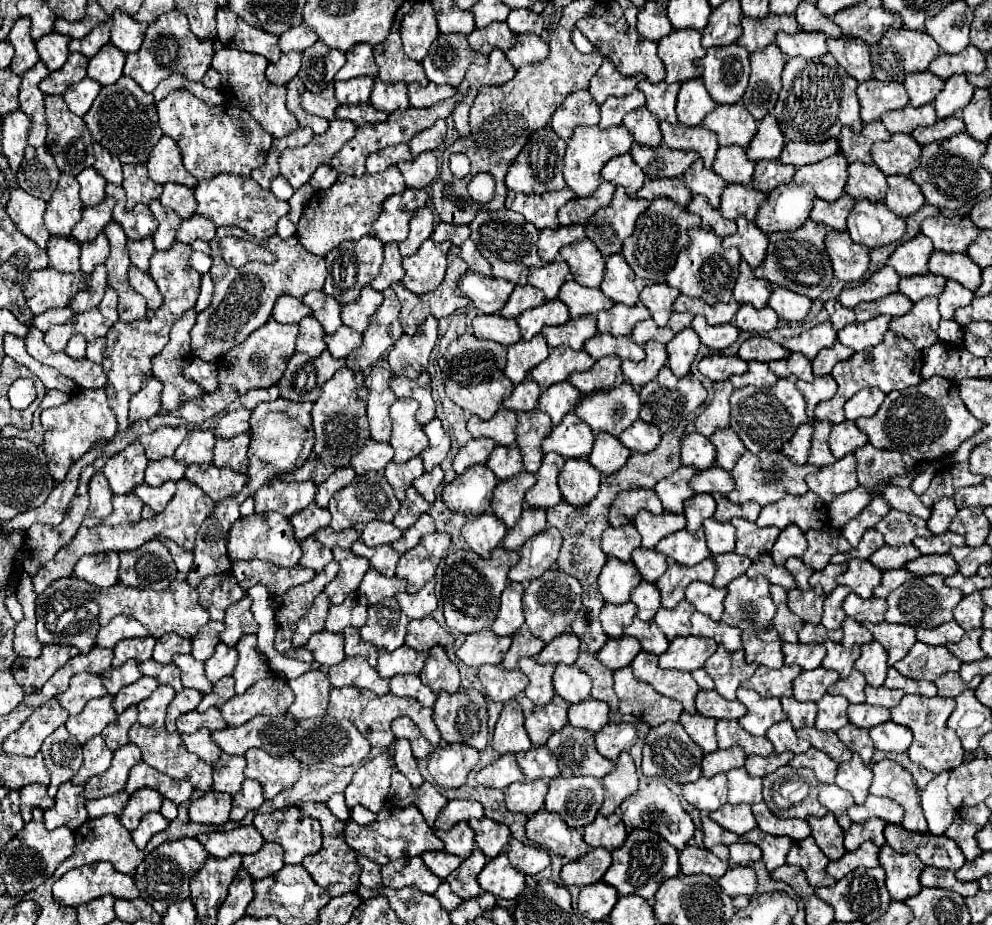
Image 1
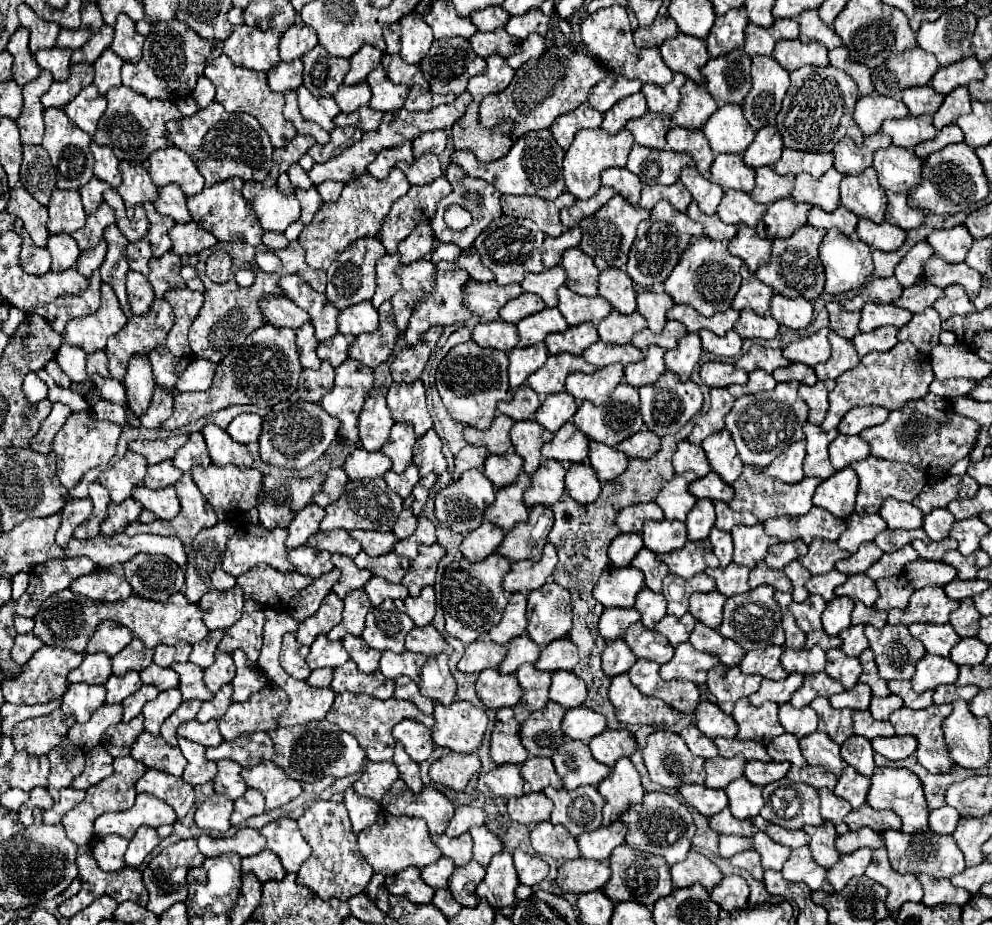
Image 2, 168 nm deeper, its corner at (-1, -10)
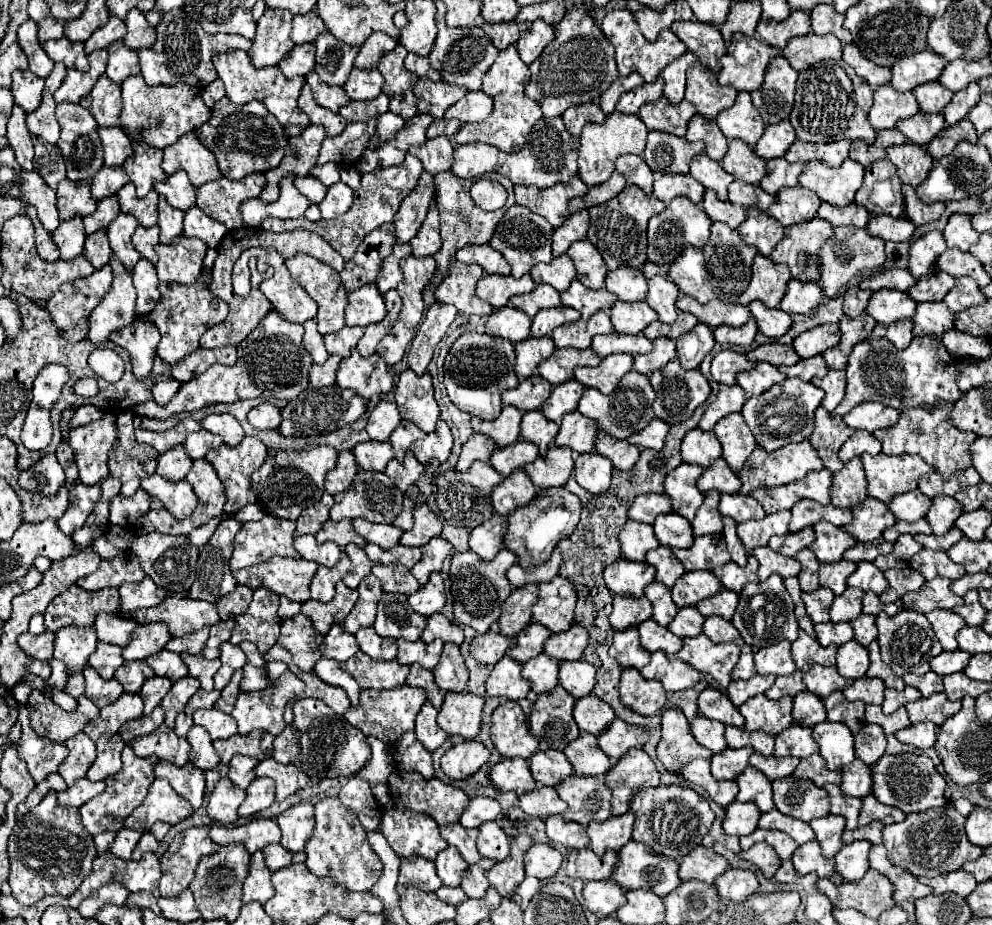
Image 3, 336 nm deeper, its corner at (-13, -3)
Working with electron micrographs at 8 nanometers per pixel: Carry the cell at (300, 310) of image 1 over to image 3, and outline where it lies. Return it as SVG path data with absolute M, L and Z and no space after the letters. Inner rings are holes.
M286 267L274 271L270 279L264 279L260 283L260 291L286 321L304 323L308 319L314 319L318 311L316 303L310 299L310 295L306 295L298 281L292 279Z

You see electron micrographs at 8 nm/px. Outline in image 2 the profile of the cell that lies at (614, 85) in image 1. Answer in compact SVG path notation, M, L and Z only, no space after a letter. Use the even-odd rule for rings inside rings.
M610 72L606 80L598 82L598 84L592 88L588 102L592 104L592 108L596 108L598 112L604 114L604 112L610 110L618 100L640 92L640 88L642 88L642 82L638 82L638 80L628 80L628 78L622 78L622 76L614 74L614 72Z

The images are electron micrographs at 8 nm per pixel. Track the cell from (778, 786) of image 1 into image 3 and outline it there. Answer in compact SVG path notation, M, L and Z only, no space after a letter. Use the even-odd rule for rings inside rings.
M784 777L772 781L776 809L784 815L812 821L816 817L826 817L830 813L828 795L824 789L816 787L812 781L798 777Z

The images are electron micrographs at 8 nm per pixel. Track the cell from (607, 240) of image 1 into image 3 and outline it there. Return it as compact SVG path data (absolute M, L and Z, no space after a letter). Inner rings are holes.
M628 185L614 199L610 199L602 205L590 207L588 213L590 213L590 231L586 237L602 253L608 269L618 269L618 267L642 269L644 263L648 261L646 227L648 227L648 219L656 213L656 199L642 193L640 187Z

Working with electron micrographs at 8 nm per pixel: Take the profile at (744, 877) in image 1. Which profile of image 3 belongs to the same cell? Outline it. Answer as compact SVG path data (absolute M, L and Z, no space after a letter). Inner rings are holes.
M728 869L724 875L716 879L716 889L722 899L740 903L758 891L758 879L752 871Z

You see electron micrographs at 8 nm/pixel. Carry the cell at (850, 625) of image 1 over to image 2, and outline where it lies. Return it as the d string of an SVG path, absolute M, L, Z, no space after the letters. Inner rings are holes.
M858 624L858 626L850 626L846 630L842 630L838 634L842 638L842 652L846 656L860 656L862 650L866 650L870 644L868 644L868 638L864 636L864 626Z

